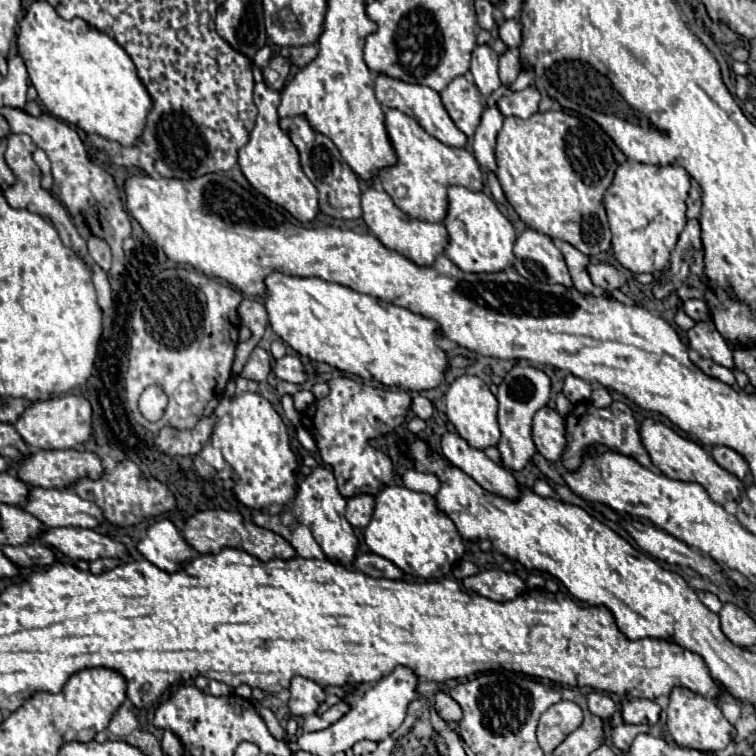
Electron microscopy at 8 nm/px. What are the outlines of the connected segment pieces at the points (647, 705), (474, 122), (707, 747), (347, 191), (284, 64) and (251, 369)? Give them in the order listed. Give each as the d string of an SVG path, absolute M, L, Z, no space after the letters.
M630 699L624 703L622 709L622 719L624 723L646 723L646 725L656 725L660 717L660 707L650 701L650 699Z
M464 75L456 77L446 89L440 91L440 99L456 127L466 133L466 137L472 137L484 111L474 83Z
M674 687L670 693L670 705L666 709L668 713L668 731L674 737L674 741L680 747L692 747L698 751L722 751L734 737L736 729L726 721L722 711L712 699L702 697L700 693L694 693L686 687Z
M302 117L280 119L280 127L282 127L282 131L288 133L290 141L296 145L296 149L300 153L300 165L302 165L306 177L318 189L320 211L324 215L340 219L340 221L356 221L356 219L360 219L362 217L362 209L360 209L358 175L352 169L346 169L346 163L344 163L340 151L336 149L336 145L328 137L324 137L320 133L314 133L312 127Z
M276 55L276 57L272 57L272 61L268 63L268 67L266 69L262 69L262 73L264 73L264 83L270 87L270 89L274 89L274 91L282 91L284 89L284 85L286 85L286 79L288 79L288 75L290 75L290 61L288 59L284 59L284 57L280 57L280 55Z
M254 347L254 351L250 353L244 369L240 375L234 375L234 379L244 377L244 379L252 379L252 381L264 381L270 373L270 357L262 347Z

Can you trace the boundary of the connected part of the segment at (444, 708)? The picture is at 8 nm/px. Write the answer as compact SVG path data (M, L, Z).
M436 693L436 697L434 697L434 707L436 707L436 711L438 711L438 715L444 719L444 721L460 721L462 719L462 709L460 709L460 705L450 697L450 695L446 695L446 693Z

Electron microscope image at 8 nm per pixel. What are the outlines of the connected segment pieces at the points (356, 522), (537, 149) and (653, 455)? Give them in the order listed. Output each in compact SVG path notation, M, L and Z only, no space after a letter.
M354 495L348 499L346 519L352 527L364 529L370 523L372 511L374 511L374 497L372 495Z
M548 111L534 113L530 119L506 117L494 149L498 165L496 177L502 185L506 201L512 205L518 217L530 229L536 229L552 239L566 241L588 257L598 257L610 247L610 229L602 205L602 195L612 183L616 161L604 141L608 141L608 137L598 125L586 123L564 111Z
M644 419L640 425L640 437L642 437L642 445L646 447L654 467L658 467L666 477L670 479L680 479L680 481L692 481L692 483L700 483L712 501L716 503L724 503L728 499L738 499L740 495L740 481L730 475L726 469L722 469L712 455L708 455L698 443L680 437L678 433L674 433L670 427L666 427L660 421L654 419Z

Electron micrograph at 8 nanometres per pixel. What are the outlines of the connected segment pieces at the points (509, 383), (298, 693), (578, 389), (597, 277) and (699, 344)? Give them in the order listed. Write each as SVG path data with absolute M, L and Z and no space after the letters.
M516 365L510 373L506 373L504 381L498 387L498 423L500 423L500 441L498 451L502 465L510 471L520 471L526 467L526 463L536 453L536 447L532 443L532 417L534 413L548 403L550 397L550 379L542 369L536 369L532 365Z
M292 677L290 681L290 699L288 699L288 709L292 715L302 717L308 713L314 713L318 705L324 701L324 689L306 679L306 677Z
M568 375L566 381L564 381L564 395L572 401L572 403L582 403L582 401L588 401L590 399L590 393L592 393L592 385L584 379L578 379L574 375Z
M590 263L588 273L592 277L592 283L602 285L604 291L614 291L626 283L624 273L620 273L618 269L614 269L612 265L606 265L606 263Z
M712 321L696 323L688 331L688 345L690 345L690 349L698 351L706 359L712 359L714 363L720 363L728 369L734 367L732 351Z

